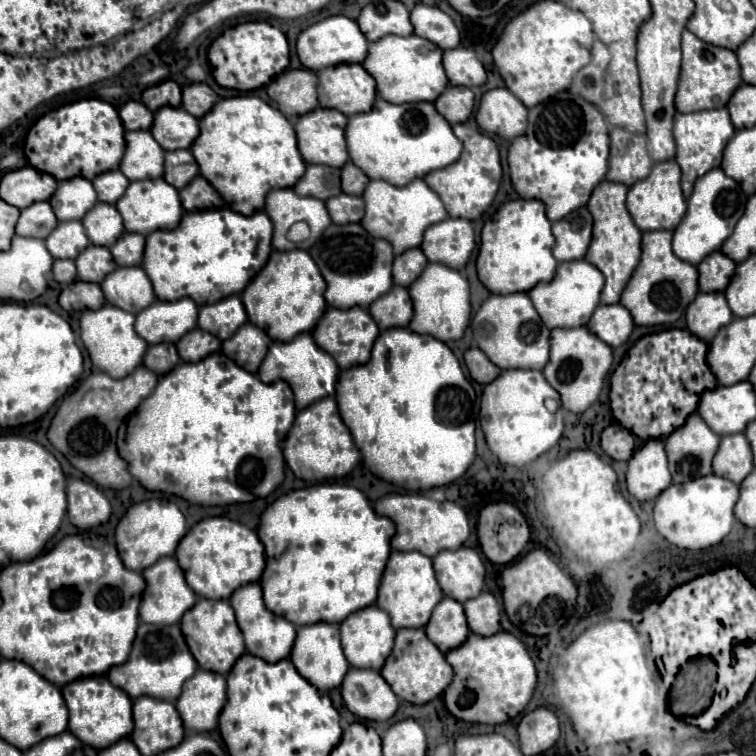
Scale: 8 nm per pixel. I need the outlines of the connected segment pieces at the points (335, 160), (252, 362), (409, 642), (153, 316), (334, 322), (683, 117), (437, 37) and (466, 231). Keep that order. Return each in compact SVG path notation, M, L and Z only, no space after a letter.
M314 109L296 121L298 151L306 163L342 167L348 161L344 127L346 115L336 109Z
M244 323L230 339L222 343L226 357L232 357L248 373L256 373L270 345L270 337L256 325Z
M398 629L394 639L394 649L382 667L382 677L392 685L392 691L408 703L428 703L452 681L452 667L448 665L444 653L426 637L424 629Z
M188 297L174 303L154 301L136 315L136 333L150 345L176 343L184 333L196 327L196 313L198 305Z
M330 307L314 327L312 337L320 345L320 349L324 349L326 353L332 353L340 369L348 369L352 365L362 365L364 361L368 361L374 339L378 337L378 325L372 321L370 313L362 307L352 307L352 309Z
M710 109L696 113L676 113L674 117L674 141L676 141L676 163L682 169L682 193L688 199L694 187L694 181L708 173L710 169L720 167L722 151L730 137L734 135L734 125L728 117L728 109Z
M416 5L410 11L410 21L418 37L424 37L434 45L440 45L440 49L452 49L452 47L458 47L460 43L458 27L438 7Z
M444 219L430 225L420 245L428 261L444 261L452 269L462 269L474 249L474 229L468 219Z

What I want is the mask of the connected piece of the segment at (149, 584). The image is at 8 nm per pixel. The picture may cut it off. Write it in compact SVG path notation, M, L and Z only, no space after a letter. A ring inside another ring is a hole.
M162 557L160 561L156 561L156 565L150 565L148 569L144 569L142 575L146 579L146 589L144 589L144 597L140 603L140 619L152 625L180 623L180 617L196 603L196 593L192 593L192 589L184 581L184 573L176 565L176 559Z

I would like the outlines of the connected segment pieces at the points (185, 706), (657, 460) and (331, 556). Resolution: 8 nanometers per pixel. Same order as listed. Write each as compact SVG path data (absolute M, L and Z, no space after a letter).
M198 669L182 687L182 695L176 701L176 709L180 709L180 717L184 717L184 725L198 733L206 733L216 729L220 709L226 701L226 677L220 673Z
M646 441L628 461L626 485L634 499L652 501L668 485L672 477L668 471L668 459L662 441Z
M320 483L314 487L290 491L276 499L260 517L258 537L266 547L266 569L260 577L264 603L268 609L294 625L318 621L340 623L344 617L376 601L378 583L390 555L394 525L388 517L376 515L362 491L340 483Z

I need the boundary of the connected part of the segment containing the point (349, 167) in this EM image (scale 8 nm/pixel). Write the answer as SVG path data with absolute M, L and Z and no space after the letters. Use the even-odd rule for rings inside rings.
M348 161L342 167L342 191L350 193L350 195L362 195L364 187L368 185L368 177L362 173L362 169L358 169L352 161Z

